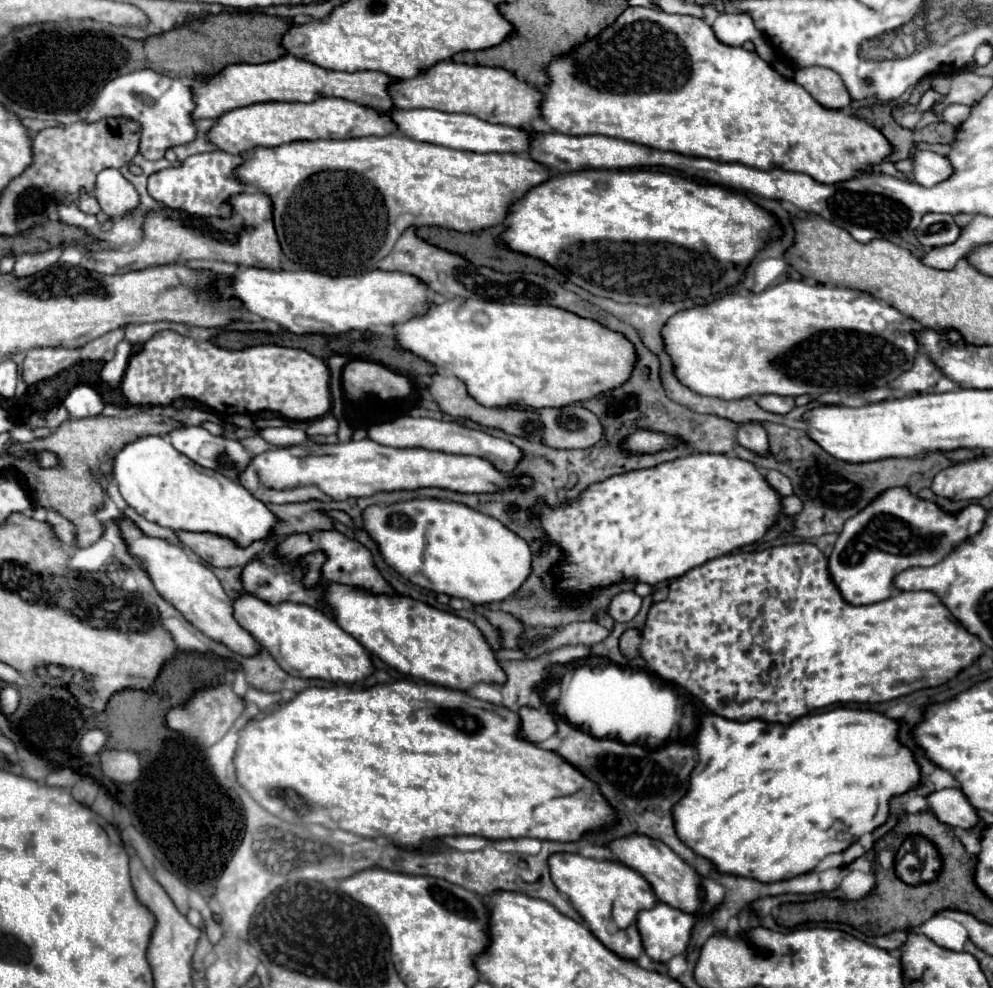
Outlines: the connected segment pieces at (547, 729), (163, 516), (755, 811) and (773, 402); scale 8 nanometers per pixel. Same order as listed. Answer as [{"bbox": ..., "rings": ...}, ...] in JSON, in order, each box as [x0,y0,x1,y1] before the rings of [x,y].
[{"bbox":[518,707,556,743],"rings":[[[522,707],[518,711],[518,717],[520,717],[520,739],[524,741],[542,743],[556,733],[554,717],[548,711]]]},{"bbox":[112,435,280,547],"rings":[[[146,435],[126,443],[112,459],[112,477],[118,481],[118,489],[124,501],[138,515],[174,531],[182,529],[182,531],[196,531],[196,533],[214,533],[214,535],[232,539],[238,547],[248,547],[252,541],[272,541],[274,529],[280,523],[278,517],[266,507],[266,503],[262,503],[252,493],[248,493],[248,489],[244,489],[240,483],[224,477],[214,469],[200,467],[186,455],[178,453],[172,447],[172,443],[160,435]]]},{"bbox":[672,708,920,883],"rings":[[[836,708],[832,711],[816,713],[816,715],[804,715],[790,725],[766,723],[760,719],[738,723],[738,721],[728,721],[714,713],[700,713],[698,731],[696,731],[698,763],[690,773],[690,783],[688,783],[686,795],[672,807],[676,835],[696,855],[708,859],[714,865],[714,869],[722,875],[738,875],[738,877],[748,877],[748,879],[754,877],[756,881],[762,881],[762,883],[772,883],[772,881],[782,881],[782,879],[792,879],[796,875],[804,875],[810,869],[814,869],[818,865],[818,861],[824,859],[826,855],[842,853],[860,835],[872,833],[876,827],[880,827],[888,819],[890,797],[898,795],[898,793],[906,793],[908,789],[918,785],[918,779],[920,779],[918,765],[916,765],[912,753],[896,741],[896,733],[898,733],[898,723],[894,719],[888,719],[882,713],[860,711],[860,709]]]},{"bbox":[756,395,794,415],"rings":[[[762,395],[756,399],[756,403],[770,413],[780,413],[786,415],[788,411],[794,409],[794,399],[792,397],[782,397],[782,395]]]}]

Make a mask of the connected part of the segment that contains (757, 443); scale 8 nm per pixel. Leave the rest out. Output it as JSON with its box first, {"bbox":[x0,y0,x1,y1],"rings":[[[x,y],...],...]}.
{"bbox":[736,421,768,455],"rings":[[[748,421],[748,423],[742,423],[736,431],[736,441],[754,451],[754,453],[760,453],[760,455],[766,455],[766,449],[768,449],[768,435],[766,435],[766,429],[762,427],[762,423],[756,423],[756,421]]]}

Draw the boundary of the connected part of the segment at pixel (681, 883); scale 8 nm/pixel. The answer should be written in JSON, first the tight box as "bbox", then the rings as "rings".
{"bbox":[606,835,702,913],"rings":[[[628,835],[620,839],[612,839],[606,845],[618,859],[618,863],[638,871],[652,887],[658,901],[664,901],[676,909],[684,909],[688,913],[702,913],[702,899],[700,899],[700,875],[684,863],[668,845],[658,839],[646,835]]]}

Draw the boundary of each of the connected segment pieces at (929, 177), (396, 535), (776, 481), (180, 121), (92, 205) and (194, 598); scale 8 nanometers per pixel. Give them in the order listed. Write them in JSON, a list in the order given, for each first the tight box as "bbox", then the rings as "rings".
[{"bbox":[912,149,952,185],"rings":[[[918,149],[912,155],[912,159],[914,159],[912,175],[914,175],[914,181],[920,185],[936,185],[936,181],[944,181],[944,177],[952,173],[952,169],[948,169],[948,159],[944,155]]]},{"bbox":[362,499,532,605],"rings":[[[410,499],[392,505],[370,505],[364,509],[362,517],[364,529],[378,545],[382,559],[402,577],[424,589],[468,599],[474,605],[486,605],[514,595],[530,575],[532,551],[528,543],[498,519],[470,509],[468,505],[444,499]]]},{"bbox":[764,471,792,497],"rings":[[[768,471],[768,473],[764,475],[764,479],[768,481],[768,485],[770,485],[780,497],[792,495],[792,483],[790,483],[788,477],[784,477],[780,471]]]},{"bbox":[86,69,196,161],"rings":[[[138,69],[110,79],[96,93],[86,115],[86,123],[94,123],[106,117],[126,117],[140,123],[140,155],[144,159],[156,161],[164,157],[166,149],[194,139],[196,129],[190,119],[192,109],[192,91],[180,79],[160,75],[152,69]]]},{"bbox":[78,189,100,213],"rings":[[[82,189],[82,191],[80,191],[78,205],[80,205],[80,209],[84,209],[84,213],[98,213],[98,211],[100,211],[98,201],[96,201],[96,199],[86,191],[86,189]]]},{"bbox":[118,517,258,657],"rings":[[[126,517],[118,521],[118,531],[120,537],[126,541],[128,553],[138,559],[138,563],[154,583],[156,591],[170,605],[174,605],[196,629],[200,629],[204,635],[212,637],[214,641],[224,643],[234,653],[248,657],[258,651],[256,641],[252,641],[252,637],[248,637],[248,633],[244,633],[244,629],[240,629],[240,625],[236,625],[236,619],[232,617],[232,599],[226,595],[216,575],[208,567],[204,567],[194,553],[188,553],[188,549],[178,547],[166,539],[144,535]]]}]

